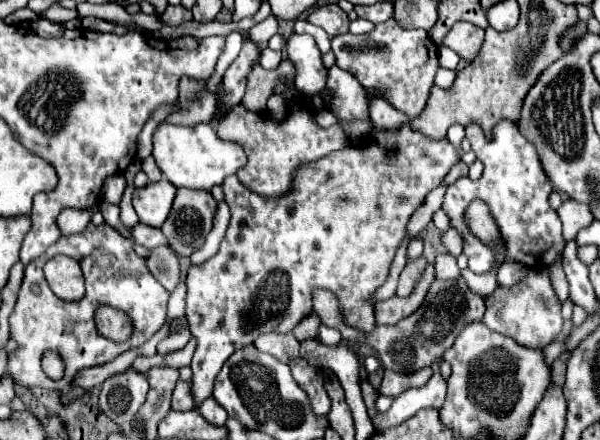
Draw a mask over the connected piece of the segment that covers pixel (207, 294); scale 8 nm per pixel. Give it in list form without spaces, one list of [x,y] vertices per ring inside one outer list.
[[[409,125],[395,133],[371,131],[371,145],[347,147],[341,153],[331,153],[319,165],[303,165],[295,173],[295,189],[281,199],[265,199],[251,193],[235,175],[223,181],[225,201],[231,209],[231,223],[215,257],[201,265],[191,265],[187,271],[187,321],[191,335],[197,339],[193,355],[191,395],[195,409],[213,393],[213,381],[231,353],[253,343],[261,333],[289,333],[311,307],[315,287],[329,289],[337,295],[341,311],[349,325],[359,331],[373,331],[375,315],[369,297],[381,287],[387,277],[395,253],[405,239],[407,221],[423,203],[425,195],[439,187],[449,169],[459,161],[449,139],[431,141],[421,137]]]

